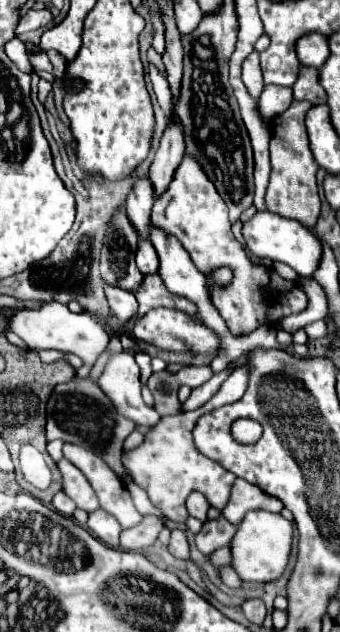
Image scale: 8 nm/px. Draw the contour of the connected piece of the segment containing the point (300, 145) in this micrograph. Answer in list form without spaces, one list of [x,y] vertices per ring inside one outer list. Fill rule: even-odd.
[[[292,102],[286,112],[272,118],[270,122],[270,160],[272,174],[266,190],[266,208],[276,214],[284,214],[286,218],[294,218],[304,226],[314,226],[320,214],[320,198],[316,190],[316,170],[318,164],[310,152],[308,132],[304,126],[304,116],[310,110],[310,102]]]

